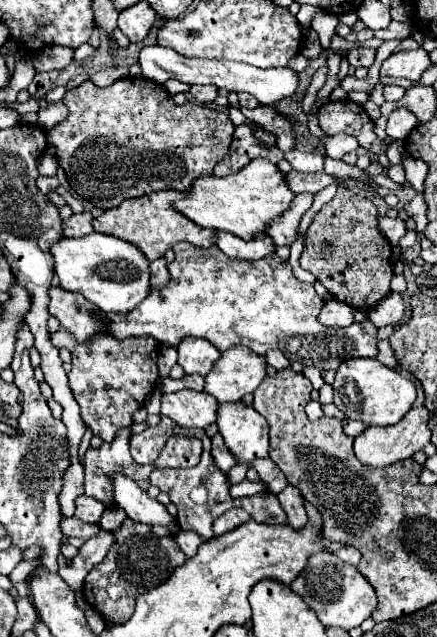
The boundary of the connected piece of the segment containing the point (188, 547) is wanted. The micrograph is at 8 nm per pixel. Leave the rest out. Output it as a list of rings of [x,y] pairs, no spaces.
[[[179,530],[179,532],[175,534],[175,540],[177,540],[179,548],[185,552],[187,558],[195,556],[195,554],[197,554],[197,548],[203,544],[203,538],[197,536],[197,534],[193,534],[191,530],[185,530],[185,532]]]

